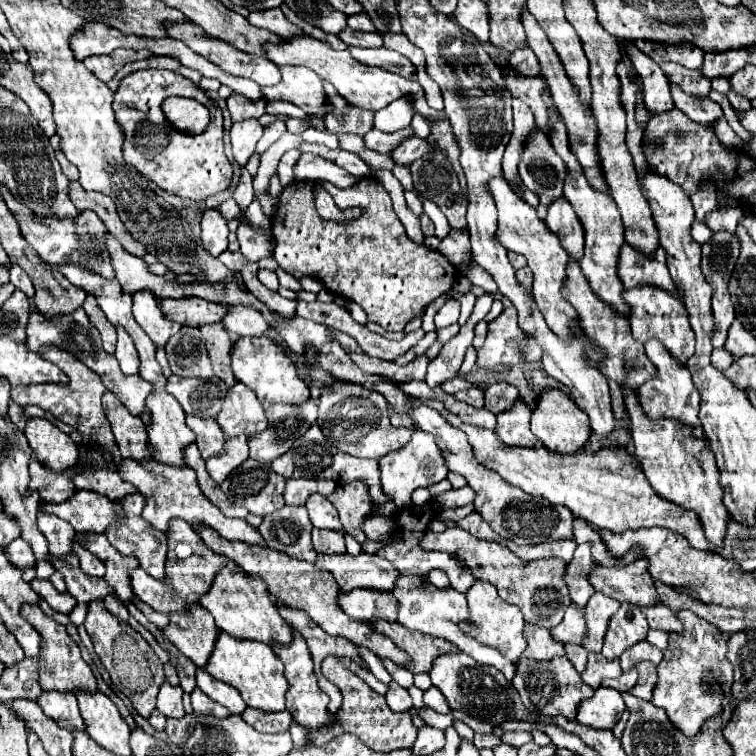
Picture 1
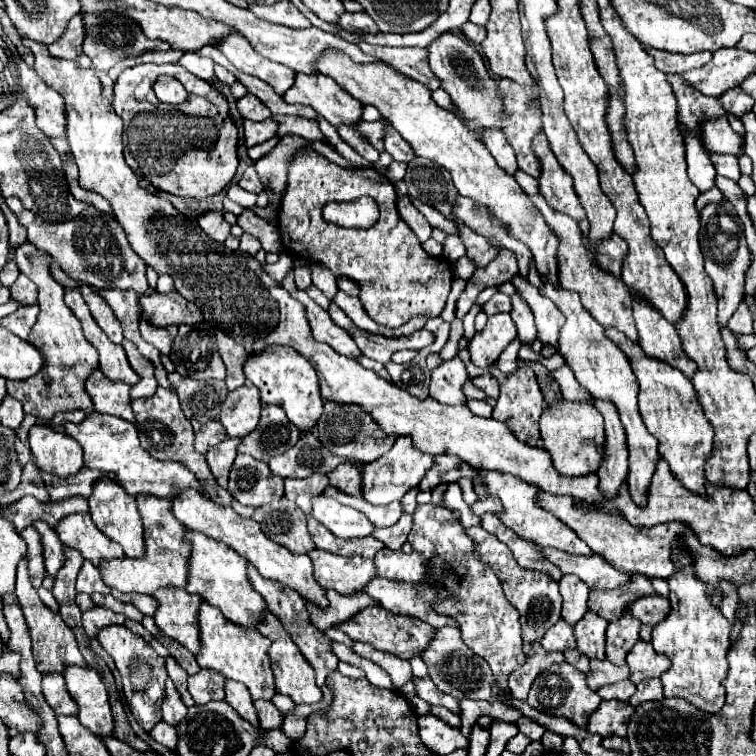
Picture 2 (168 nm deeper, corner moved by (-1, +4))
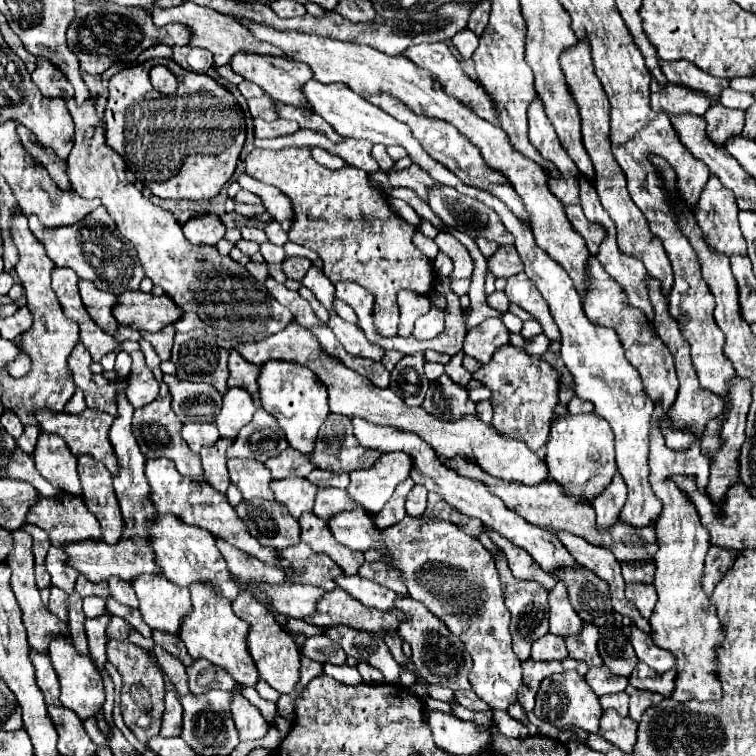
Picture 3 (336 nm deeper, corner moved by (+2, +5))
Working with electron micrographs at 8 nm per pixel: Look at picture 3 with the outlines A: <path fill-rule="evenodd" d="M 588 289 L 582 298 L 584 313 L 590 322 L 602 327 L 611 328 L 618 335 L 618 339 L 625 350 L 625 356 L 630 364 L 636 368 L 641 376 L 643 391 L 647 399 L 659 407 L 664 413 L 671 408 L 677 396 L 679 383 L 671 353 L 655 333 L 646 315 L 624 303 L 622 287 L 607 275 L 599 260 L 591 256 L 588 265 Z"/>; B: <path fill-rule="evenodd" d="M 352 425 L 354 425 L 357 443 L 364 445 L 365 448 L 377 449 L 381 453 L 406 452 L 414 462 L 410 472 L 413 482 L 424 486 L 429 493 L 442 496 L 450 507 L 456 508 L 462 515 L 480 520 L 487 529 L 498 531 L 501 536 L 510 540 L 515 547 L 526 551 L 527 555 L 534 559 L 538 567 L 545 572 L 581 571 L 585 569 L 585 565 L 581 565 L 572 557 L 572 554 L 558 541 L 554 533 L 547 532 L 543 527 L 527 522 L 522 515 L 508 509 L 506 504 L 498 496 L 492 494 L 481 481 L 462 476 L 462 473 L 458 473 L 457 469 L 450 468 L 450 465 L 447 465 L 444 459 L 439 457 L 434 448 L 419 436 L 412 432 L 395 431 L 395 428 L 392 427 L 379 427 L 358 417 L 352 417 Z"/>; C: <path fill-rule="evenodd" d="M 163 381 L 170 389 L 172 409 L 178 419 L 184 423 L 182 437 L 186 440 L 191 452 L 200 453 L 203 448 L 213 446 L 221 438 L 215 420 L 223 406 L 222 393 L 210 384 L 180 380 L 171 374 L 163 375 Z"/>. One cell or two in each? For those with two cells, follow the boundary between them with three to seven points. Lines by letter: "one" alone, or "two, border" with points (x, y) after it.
A: one
B: one
C: two, border (214, 423), (195, 420), (184, 425)

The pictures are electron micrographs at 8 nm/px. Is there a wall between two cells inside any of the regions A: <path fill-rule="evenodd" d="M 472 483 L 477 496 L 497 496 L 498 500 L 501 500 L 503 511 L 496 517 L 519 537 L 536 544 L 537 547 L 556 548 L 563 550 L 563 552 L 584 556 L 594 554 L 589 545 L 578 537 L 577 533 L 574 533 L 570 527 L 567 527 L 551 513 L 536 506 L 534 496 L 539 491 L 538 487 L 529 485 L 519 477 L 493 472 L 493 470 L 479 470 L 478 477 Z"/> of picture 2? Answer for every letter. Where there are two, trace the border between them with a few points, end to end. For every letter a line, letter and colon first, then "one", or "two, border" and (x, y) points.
A: one

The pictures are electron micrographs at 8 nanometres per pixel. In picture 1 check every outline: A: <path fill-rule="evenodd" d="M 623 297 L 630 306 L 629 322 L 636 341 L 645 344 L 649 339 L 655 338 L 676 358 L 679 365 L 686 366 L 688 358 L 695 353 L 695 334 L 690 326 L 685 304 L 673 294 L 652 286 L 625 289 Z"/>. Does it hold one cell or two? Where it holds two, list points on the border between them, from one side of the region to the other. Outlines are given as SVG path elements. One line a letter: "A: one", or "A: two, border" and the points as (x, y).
A: one

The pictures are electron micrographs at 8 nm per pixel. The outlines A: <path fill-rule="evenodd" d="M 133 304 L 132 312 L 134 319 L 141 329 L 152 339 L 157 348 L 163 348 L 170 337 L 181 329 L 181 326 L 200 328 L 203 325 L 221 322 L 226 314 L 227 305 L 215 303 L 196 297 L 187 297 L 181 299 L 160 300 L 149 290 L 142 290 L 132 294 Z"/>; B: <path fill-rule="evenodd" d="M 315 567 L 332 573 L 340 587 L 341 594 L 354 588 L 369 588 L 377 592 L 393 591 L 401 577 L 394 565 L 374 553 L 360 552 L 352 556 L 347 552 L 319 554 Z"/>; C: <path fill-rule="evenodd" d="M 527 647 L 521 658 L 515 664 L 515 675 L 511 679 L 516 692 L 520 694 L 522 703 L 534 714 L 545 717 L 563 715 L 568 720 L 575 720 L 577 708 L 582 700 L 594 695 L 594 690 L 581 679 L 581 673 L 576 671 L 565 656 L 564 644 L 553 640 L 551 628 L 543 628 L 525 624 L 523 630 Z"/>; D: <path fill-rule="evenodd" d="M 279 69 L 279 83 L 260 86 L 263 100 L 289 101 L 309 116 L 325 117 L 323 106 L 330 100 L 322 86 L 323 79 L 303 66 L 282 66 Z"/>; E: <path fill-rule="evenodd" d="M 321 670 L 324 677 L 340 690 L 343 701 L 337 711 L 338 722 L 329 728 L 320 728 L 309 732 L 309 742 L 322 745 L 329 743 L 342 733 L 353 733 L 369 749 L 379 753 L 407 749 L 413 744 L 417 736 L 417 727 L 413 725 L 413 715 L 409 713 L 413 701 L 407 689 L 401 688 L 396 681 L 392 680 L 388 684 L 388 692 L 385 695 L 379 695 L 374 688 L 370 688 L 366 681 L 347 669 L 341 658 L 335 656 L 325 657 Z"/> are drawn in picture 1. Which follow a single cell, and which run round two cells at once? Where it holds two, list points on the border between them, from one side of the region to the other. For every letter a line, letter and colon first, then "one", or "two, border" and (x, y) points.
A: two, border (161, 300), (159, 302), (160, 310), (180, 326)
B: one
C: two, border (522, 656), (532, 656), (536, 659), (549, 659), (555, 655), (564, 656)
D: one
E: two, border (385, 695), (386, 703), (394, 711), (408, 712)

